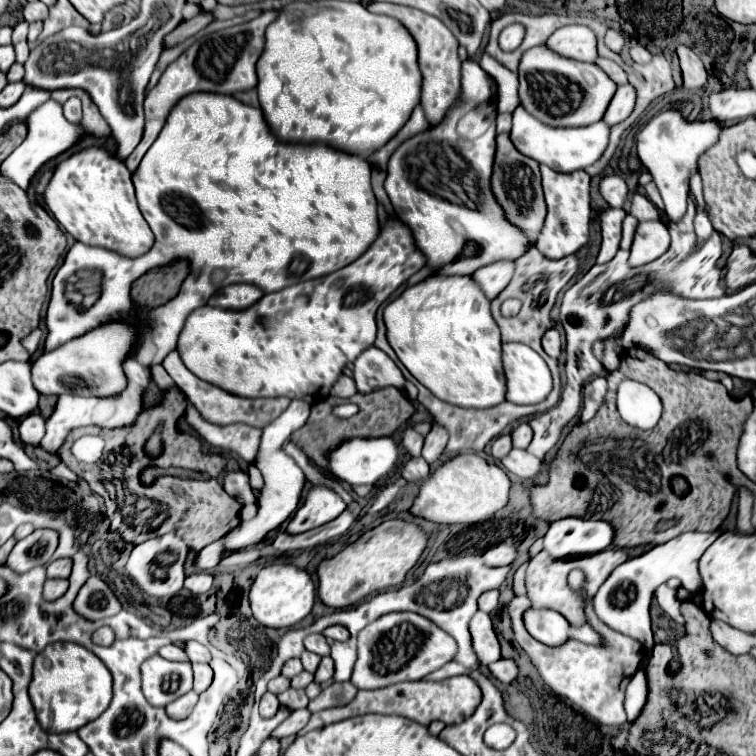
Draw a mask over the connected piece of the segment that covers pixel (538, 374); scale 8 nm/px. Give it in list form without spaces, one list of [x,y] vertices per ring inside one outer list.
[[[504,343],[502,349],[508,401],[518,405],[544,401],[552,393],[552,373],[546,361],[522,343]]]

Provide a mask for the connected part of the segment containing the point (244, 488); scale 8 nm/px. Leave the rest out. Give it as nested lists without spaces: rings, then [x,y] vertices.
[[[232,471],[224,477],[224,489],[234,495],[244,507],[240,511],[240,517],[242,521],[254,517],[256,513],[257,498],[252,489],[250,489],[250,483],[248,483],[248,473],[244,471]]]

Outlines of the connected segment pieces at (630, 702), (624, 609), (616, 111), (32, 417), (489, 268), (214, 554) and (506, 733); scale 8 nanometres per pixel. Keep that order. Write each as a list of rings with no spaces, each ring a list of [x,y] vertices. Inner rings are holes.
[[[638,673],[634,677],[634,689],[626,689],[626,713],[628,713],[628,721],[634,721],[644,705],[646,705],[646,697],[648,697],[648,685],[646,685],[646,679],[644,679],[644,673]]]
[[[721,529],[709,533],[700,531],[682,533],[676,539],[670,539],[668,543],[652,547],[650,551],[646,551],[640,557],[624,561],[624,565],[614,569],[612,575],[608,577],[608,581],[602,583],[602,587],[594,595],[594,611],[612,629],[626,633],[626,635],[642,641],[642,645],[646,645],[646,649],[652,649],[654,639],[652,639],[651,616],[648,609],[650,609],[654,591],[658,589],[660,583],[666,583],[672,577],[678,578],[681,585],[689,591],[699,590],[702,586],[698,570],[700,557],[706,553],[706,549],[721,533]]]
[[[630,83],[618,85],[618,93],[614,95],[614,101],[610,103],[610,109],[606,111],[604,121],[608,125],[622,123],[626,117],[630,117],[630,113],[634,111],[634,105],[636,105],[636,89]]]
[[[30,413],[20,419],[20,439],[28,445],[40,445],[46,433],[46,421],[40,413]]]
[[[498,261],[494,265],[486,265],[486,267],[478,269],[472,275],[472,279],[480,285],[484,295],[492,301],[506,289],[512,275],[514,275],[514,263],[512,261]]]
[[[220,539],[220,541],[216,541],[216,543],[206,545],[206,547],[196,555],[194,567],[196,567],[198,571],[212,571],[212,569],[218,565],[218,561],[222,559],[222,555],[224,555],[224,549],[222,549],[222,539]]]
[[[498,723],[498,725],[492,725],[486,733],[484,733],[484,743],[492,749],[506,749],[512,741],[514,741],[516,733],[510,725],[506,723]]]

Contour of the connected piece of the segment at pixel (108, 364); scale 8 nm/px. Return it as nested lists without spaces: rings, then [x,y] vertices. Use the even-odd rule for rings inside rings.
[[[114,321],[104,325],[102,329],[94,329],[86,337],[72,339],[70,343],[58,347],[52,353],[40,355],[34,361],[32,369],[32,383],[40,395],[62,395],[62,393],[76,393],[76,395],[94,395],[94,397],[108,397],[120,393],[126,387],[126,377],[122,373],[122,361],[128,357],[132,343],[136,339],[136,331],[132,325],[124,321]]]

